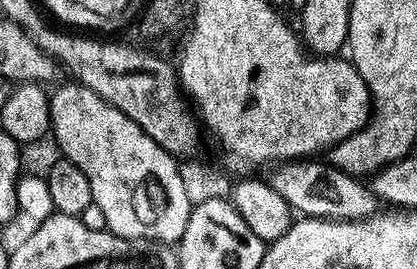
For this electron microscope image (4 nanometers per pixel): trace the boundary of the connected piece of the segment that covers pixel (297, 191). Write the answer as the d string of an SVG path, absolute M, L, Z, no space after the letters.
M294 160L276 165L270 176L266 177L268 185L284 198L290 207L302 217L335 219L342 222L360 222L378 213L379 206L365 206L365 198L372 198L373 191L356 175L344 173L337 167L329 164L324 166L321 160Z

